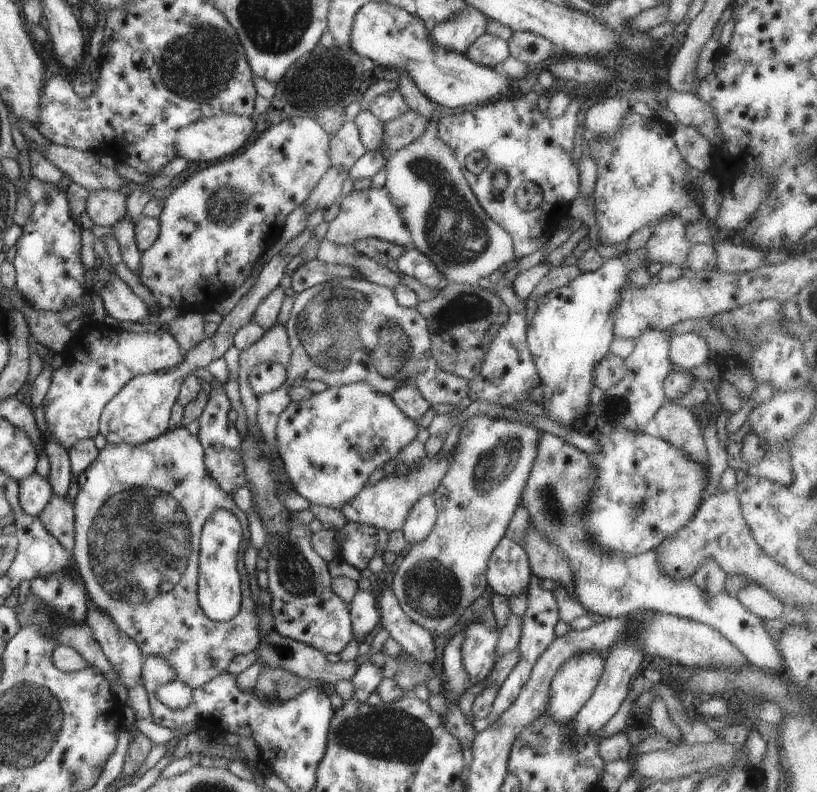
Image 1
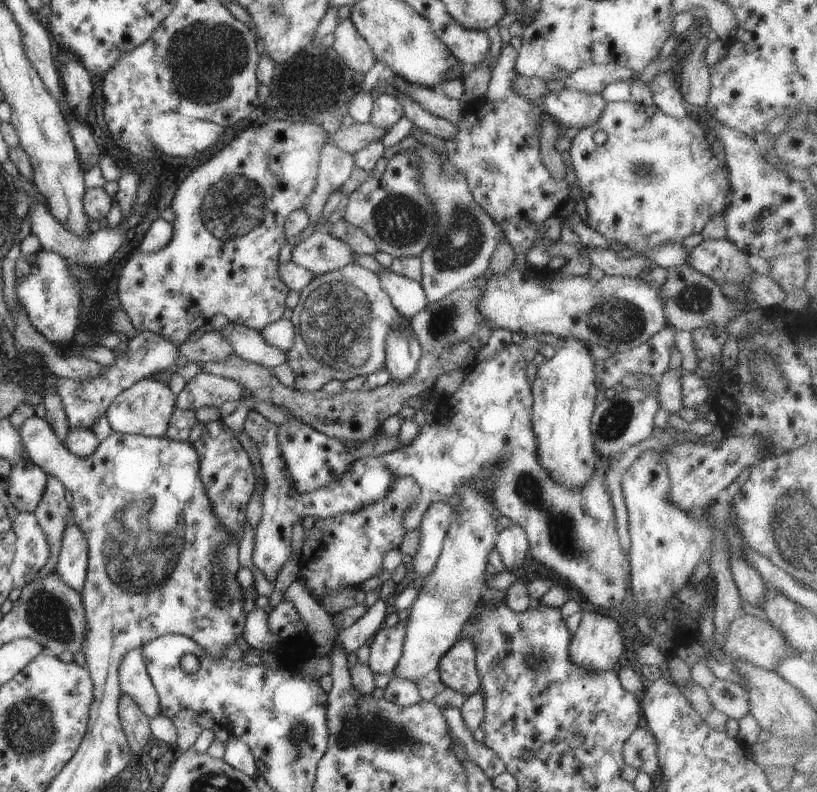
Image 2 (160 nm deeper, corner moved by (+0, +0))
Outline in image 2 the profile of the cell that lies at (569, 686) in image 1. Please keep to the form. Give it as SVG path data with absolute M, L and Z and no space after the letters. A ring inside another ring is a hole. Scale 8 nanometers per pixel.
M581 612L579 624L570 636L568 655L580 667L590 671L616 670L617 660L623 652L622 636L618 622L613 618L597 612Z

